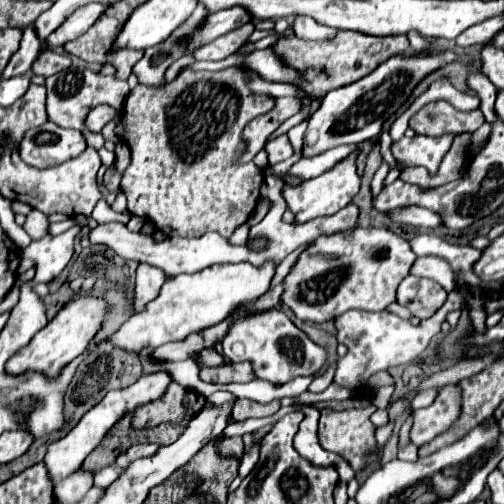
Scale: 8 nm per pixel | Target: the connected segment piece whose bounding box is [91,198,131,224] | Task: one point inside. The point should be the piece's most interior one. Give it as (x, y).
(102, 213)

